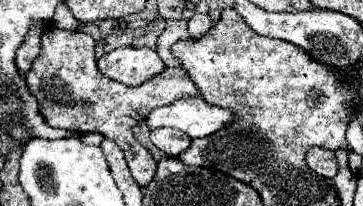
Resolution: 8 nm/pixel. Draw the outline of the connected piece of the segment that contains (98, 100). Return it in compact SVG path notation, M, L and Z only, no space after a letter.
M51 26L45 30L41 40L41 52L33 60L31 70L25 78L31 94L39 100L39 112L53 128L63 128L71 132L99 132L105 138L113 140L125 152L125 160L129 164L131 176L139 186L151 182L157 162L145 150L145 154L137 154L137 140L133 138L133 128L145 120L145 116L157 108L171 104L181 96L199 94L189 74L181 68L165 68L161 74L153 76L141 86L125 86L121 82L113 82L101 74L95 58L95 40L83 32L67 32Z

